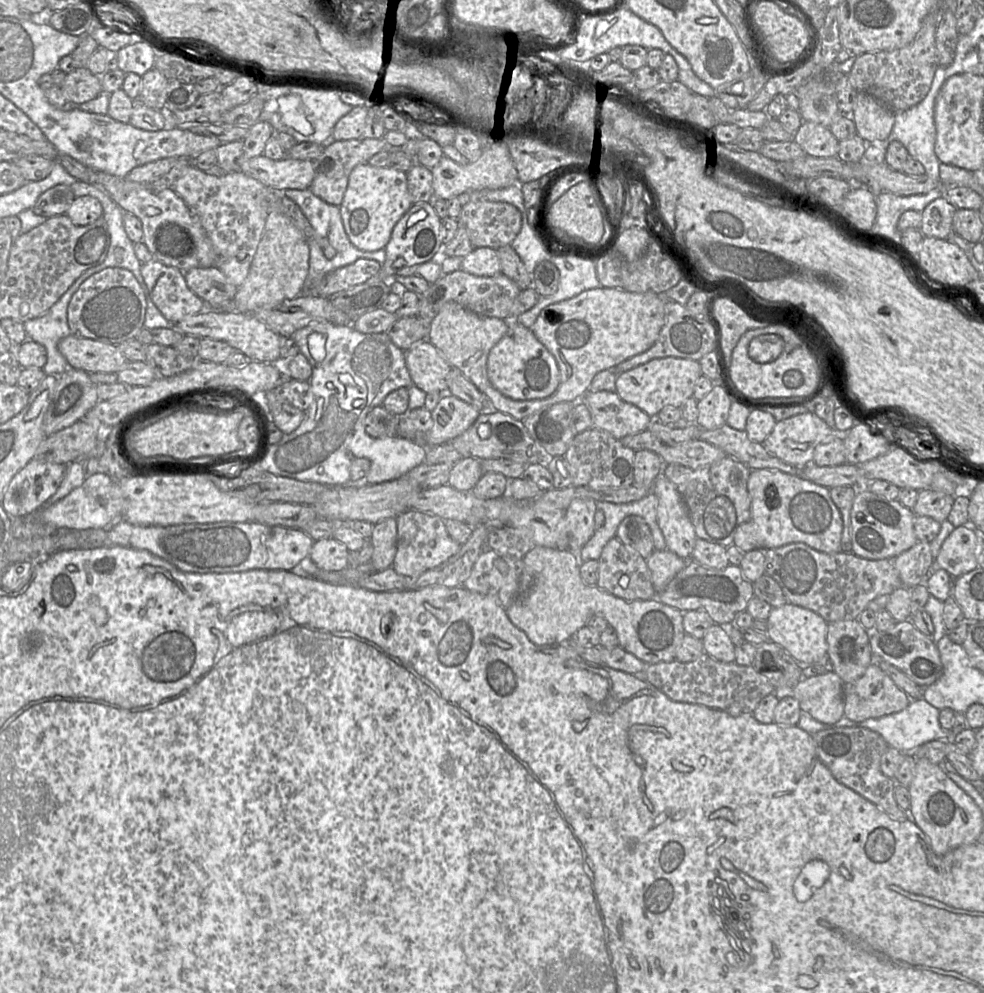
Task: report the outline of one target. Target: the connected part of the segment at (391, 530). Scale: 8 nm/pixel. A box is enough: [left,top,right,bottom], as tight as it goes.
[369,517,396,571]

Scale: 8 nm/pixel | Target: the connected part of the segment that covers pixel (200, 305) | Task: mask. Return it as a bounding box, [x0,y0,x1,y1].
[141,259,206,323]

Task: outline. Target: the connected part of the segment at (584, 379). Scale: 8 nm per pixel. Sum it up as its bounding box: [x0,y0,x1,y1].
[490,287,665,420]

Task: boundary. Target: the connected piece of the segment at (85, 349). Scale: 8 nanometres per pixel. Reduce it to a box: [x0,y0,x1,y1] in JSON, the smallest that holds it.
[58,334,128,373]

